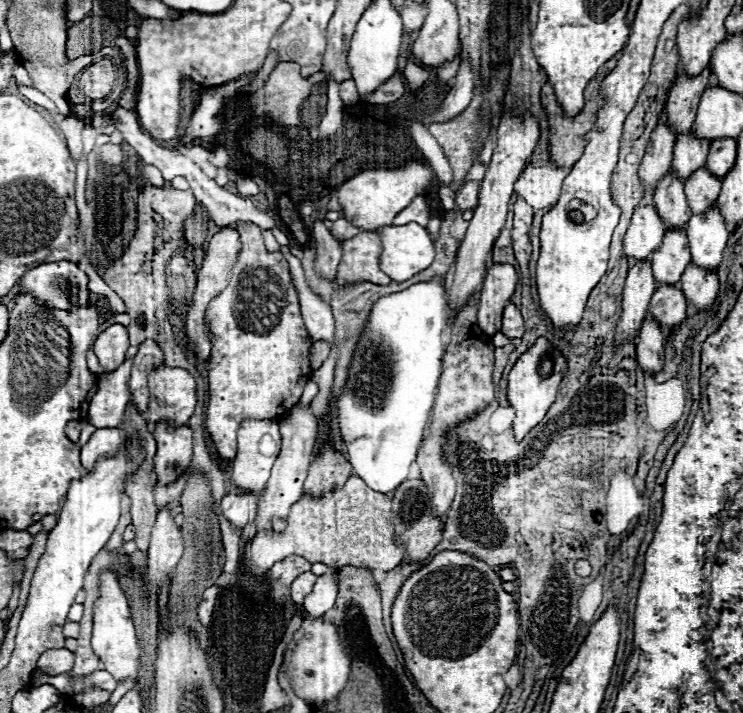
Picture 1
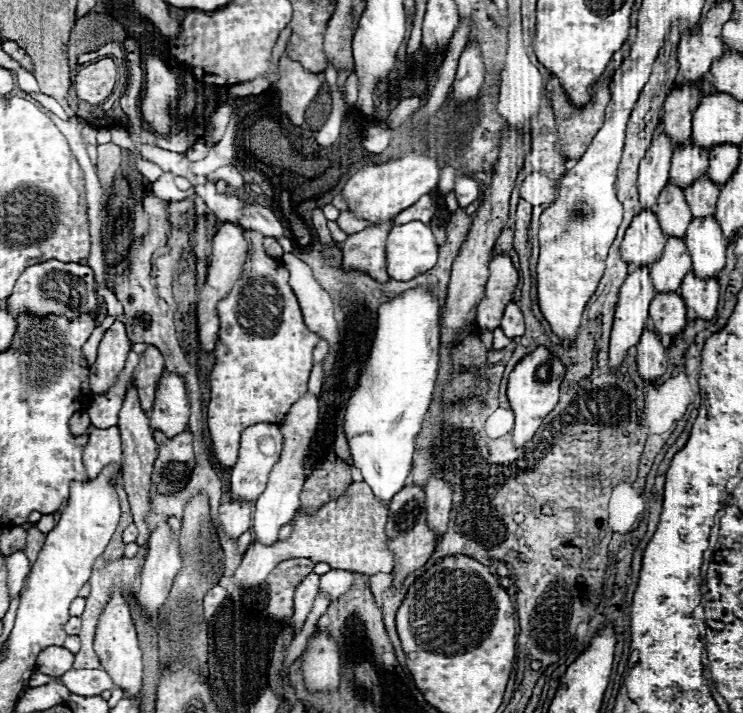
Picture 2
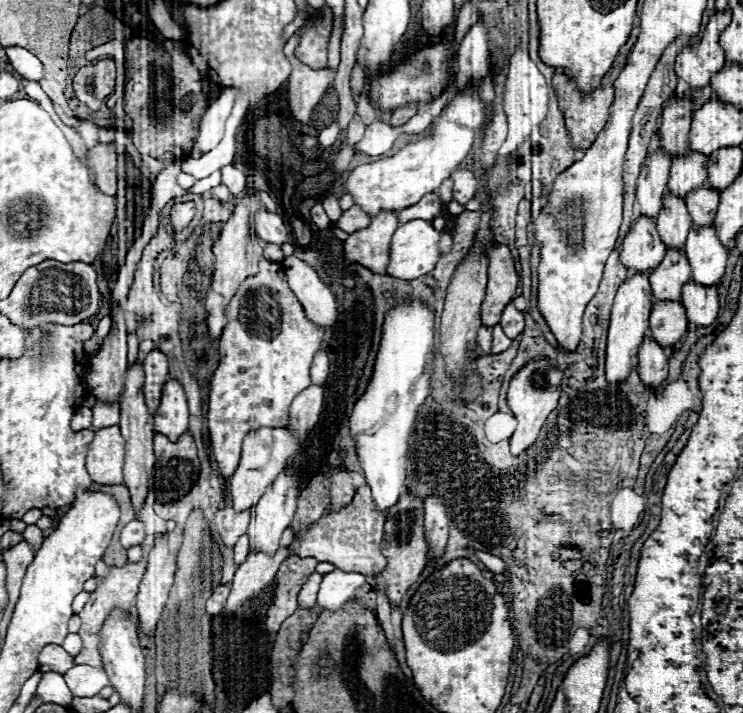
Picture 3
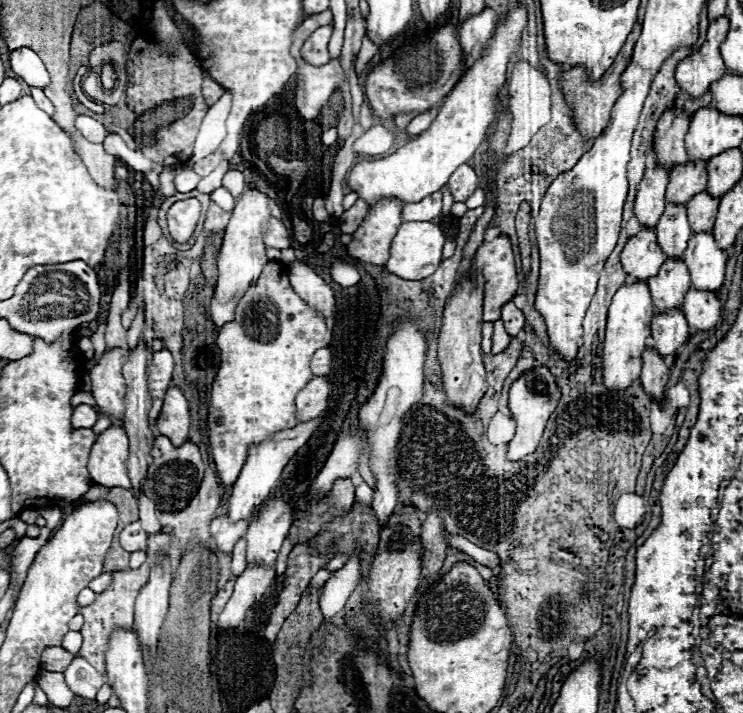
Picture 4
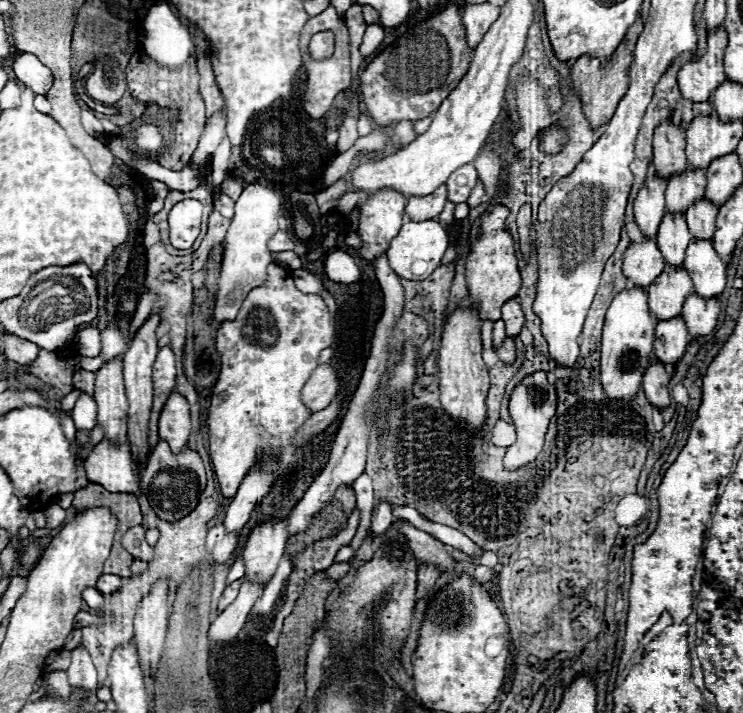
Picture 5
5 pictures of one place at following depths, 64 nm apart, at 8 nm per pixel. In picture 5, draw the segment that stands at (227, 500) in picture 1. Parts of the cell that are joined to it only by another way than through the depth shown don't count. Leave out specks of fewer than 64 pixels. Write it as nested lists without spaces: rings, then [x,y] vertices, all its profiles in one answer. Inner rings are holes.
[[[216,524],[214,528],[208,530],[208,540],[206,540],[206,546],[208,546],[208,556],[220,564],[224,560],[228,560],[234,552],[238,544],[238,534],[234,532],[228,532],[224,528],[224,524]]]

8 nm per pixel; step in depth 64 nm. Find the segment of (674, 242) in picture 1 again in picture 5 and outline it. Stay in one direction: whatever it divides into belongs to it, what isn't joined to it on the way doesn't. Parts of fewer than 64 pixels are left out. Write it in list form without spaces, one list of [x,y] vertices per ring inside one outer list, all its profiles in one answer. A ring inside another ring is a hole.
[[[664,266],[664,272],[656,278],[656,284],[648,286],[648,304],[658,320],[670,320],[682,312],[682,304],[692,290],[692,280],[684,268]]]

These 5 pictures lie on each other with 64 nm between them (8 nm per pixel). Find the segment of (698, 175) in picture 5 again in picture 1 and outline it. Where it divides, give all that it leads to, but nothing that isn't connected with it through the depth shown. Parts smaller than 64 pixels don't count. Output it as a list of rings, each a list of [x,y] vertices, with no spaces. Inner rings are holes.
[[[694,130],[686,132],[684,136],[676,138],[676,148],[674,148],[674,162],[672,170],[686,180],[696,168],[702,168],[706,164],[710,142],[708,140],[696,140]]]

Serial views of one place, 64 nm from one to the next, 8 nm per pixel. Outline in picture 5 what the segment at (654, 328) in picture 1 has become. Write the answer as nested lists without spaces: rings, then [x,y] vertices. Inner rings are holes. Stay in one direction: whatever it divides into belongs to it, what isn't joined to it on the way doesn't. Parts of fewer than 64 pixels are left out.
[[[654,356],[652,362],[648,364],[646,372],[644,372],[644,380],[642,380],[642,390],[646,392],[646,398],[658,406],[658,408],[666,408],[670,404],[670,394],[668,394],[668,382],[670,382],[670,374],[666,372],[666,366],[660,364]]]

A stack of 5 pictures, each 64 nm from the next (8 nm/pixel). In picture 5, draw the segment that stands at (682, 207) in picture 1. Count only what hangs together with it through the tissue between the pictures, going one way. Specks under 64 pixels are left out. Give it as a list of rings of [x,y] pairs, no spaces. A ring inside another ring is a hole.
[[[666,212],[656,234],[656,242],[668,264],[682,266],[686,246],[692,242],[692,234],[688,232],[684,214]]]

